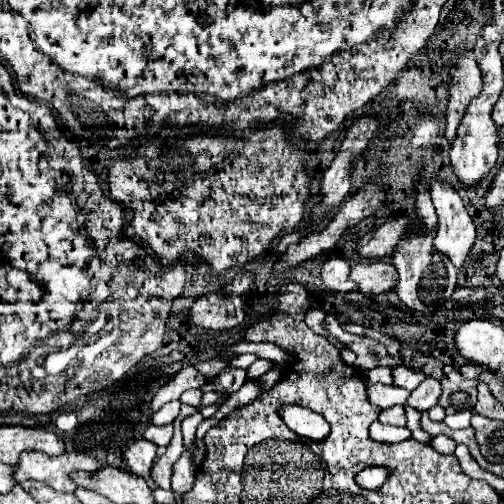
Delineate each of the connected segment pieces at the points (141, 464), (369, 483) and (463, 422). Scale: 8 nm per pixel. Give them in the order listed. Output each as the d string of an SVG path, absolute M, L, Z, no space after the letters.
M138 440L126 452L126 462L136 476L150 480L150 470L152 470L152 464L156 460L156 452L158 452L158 446L154 442Z
M366 468L366 470L362 470L356 476L356 480L358 480L358 484L362 488L376 490L376 488L380 488L388 480L388 476L390 476L390 470L388 468Z
M458 412L458 414L446 416L444 422L450 428L470 428L470 416L472 416L472 412Z

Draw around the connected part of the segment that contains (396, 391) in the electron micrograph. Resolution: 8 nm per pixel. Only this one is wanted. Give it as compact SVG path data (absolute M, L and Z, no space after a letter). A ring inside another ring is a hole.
M368 384L368 400L378 408L390 408L396 404L406 404L406 398L410 396L408 390L386 386L386 384Z

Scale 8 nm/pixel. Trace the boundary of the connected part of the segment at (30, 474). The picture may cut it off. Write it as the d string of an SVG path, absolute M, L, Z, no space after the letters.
M28 450L22 454L20 464L16 466L16 480L38 480L50 484L60 492L74 492L76 482L70 478L72 470L98 470L100 462L94 456L84 452L64 452L62 456L48 456L38 450Z

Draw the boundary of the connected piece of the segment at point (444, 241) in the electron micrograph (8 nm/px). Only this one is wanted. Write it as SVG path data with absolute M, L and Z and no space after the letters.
M434 180L430 184L430 194L438 214L434 248L448 256L456 268L462 268L474 246L476 226L454 186L444 184L442 180Z

